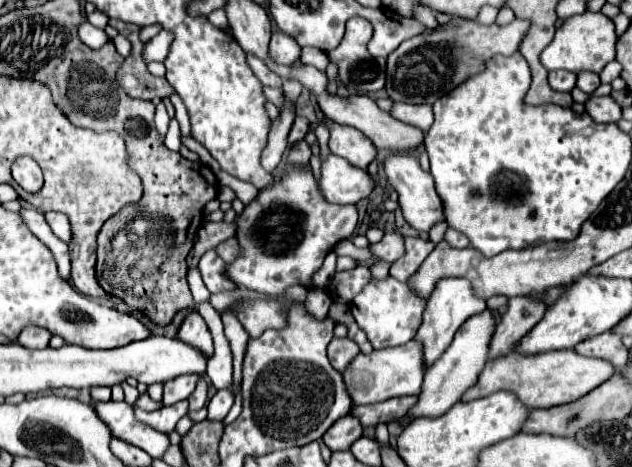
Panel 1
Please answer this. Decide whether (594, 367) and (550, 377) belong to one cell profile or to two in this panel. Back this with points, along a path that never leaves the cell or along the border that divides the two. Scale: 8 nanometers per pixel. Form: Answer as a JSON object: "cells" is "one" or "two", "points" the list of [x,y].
{"cells":"one","points":[[572,368]]}

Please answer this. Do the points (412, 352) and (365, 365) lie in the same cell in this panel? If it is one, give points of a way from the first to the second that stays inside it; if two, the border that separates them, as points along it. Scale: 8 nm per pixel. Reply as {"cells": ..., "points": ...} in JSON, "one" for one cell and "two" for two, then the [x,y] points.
{"cells":"one","points":[[398,357]]}

